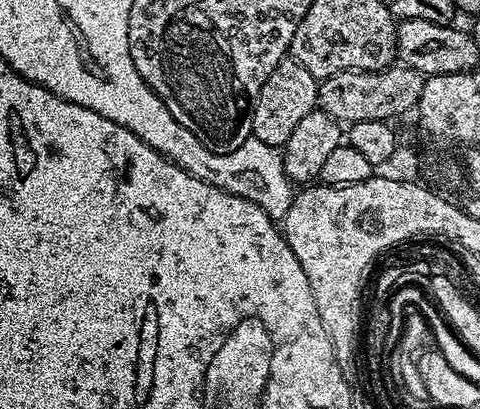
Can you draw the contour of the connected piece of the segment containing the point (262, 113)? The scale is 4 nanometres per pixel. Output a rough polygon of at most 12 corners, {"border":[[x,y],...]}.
{"border":[[280,60],[254,102],[253,138],[279,149],[318,107],[319,80]]}

